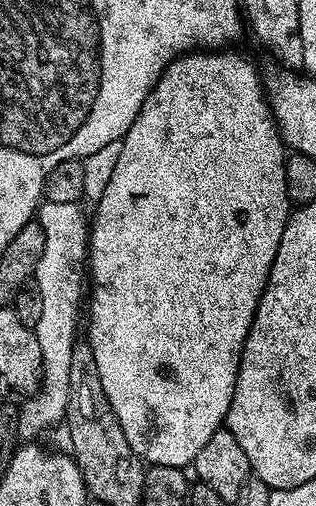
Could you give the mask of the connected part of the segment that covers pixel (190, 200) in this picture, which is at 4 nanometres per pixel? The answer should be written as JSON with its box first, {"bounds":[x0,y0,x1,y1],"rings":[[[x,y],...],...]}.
{"bounds":[89,52,293,468],"rings":[[[188,52],[180,54],[167,66],[151,94],[145,100],[137,120],[121,139],[121,156],[117,168],[105,184],[105,192],[97,199],[99,206],[95,218],[89,222],[89,278],[96,282],[91,294],[91,343],[89,349],[99,372],[105,396],[134,448],[144,463],[166,468],[187,468],[213,440],[213,436],[226,423],[239,379],[239,365],[243,359],[243,345],[251,331],[263,290],[285,232],[285,224],[293,213],[293,203],[287,194],[285,164],[289,157],[285,149],[279,124],[271,112],[270,101],[265,97],[265,82],[255,71],[255,66],[239,54],[227,52]]]}

